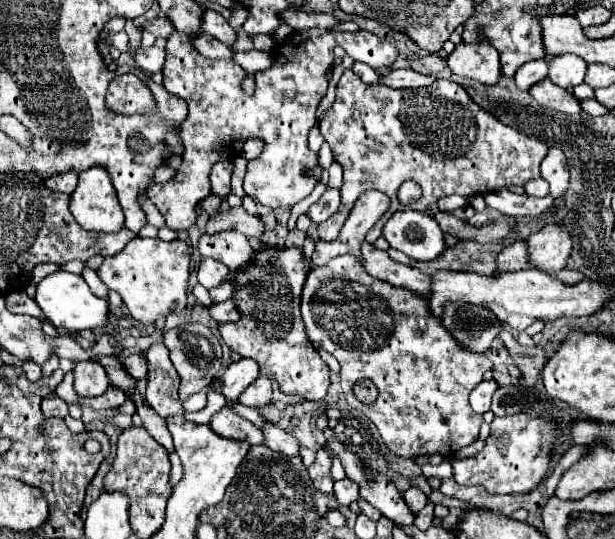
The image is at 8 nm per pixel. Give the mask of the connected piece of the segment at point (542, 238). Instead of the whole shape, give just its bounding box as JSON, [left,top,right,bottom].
[528,226,572,274]

